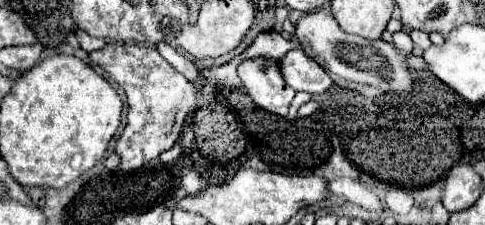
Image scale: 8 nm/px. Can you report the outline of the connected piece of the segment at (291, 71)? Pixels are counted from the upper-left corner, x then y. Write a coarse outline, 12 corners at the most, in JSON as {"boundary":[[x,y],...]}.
{"boundary":[[302,49],[278,67],[294,91],[320,95],[330,75]]}

